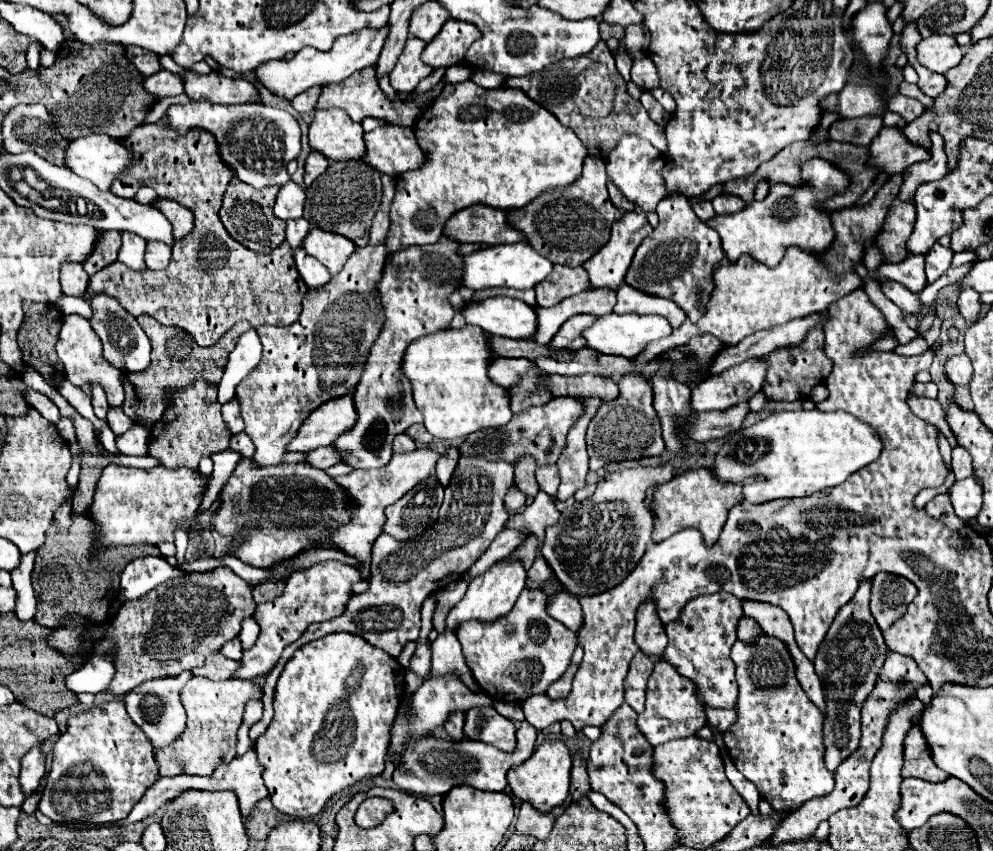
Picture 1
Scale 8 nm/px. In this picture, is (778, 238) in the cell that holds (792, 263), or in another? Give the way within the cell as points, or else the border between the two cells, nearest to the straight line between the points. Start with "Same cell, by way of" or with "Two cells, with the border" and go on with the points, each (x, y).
Two cells, with the border (760, 262), (769, 268), (776, 268), (785, 257), (788, 249), (792, 247), (800, 248), (819, 257)

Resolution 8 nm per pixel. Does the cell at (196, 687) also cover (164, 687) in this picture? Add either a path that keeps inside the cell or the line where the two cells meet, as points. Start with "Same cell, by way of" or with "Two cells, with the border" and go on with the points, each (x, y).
Two cells, with the border (153, 754), (156, 754), (162, 747), (173, 744), (185, 731), (187, 715), (185, 707), (181, 702), (180, 693), (185, 684), (194, 676)

